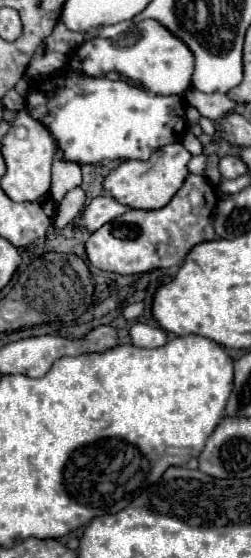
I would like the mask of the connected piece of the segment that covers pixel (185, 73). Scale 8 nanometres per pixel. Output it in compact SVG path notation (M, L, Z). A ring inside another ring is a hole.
M145 19L145 21L139 21L139 23L133 23L125 35L119 35L113 39L103 39L103 37L93 37L89 41L85 41L79 51L75 51L75 55L71 57L71 63L69 63L69 69L75 71L75 73L83 73L85 75L93 75L93 77L99 77L99 75L105 75L109 71L117 71L121 75L125 75L129 81L141 85L143 89L147 91L153 91L157 95L183 95L189 85L191 85L191 73L193 73L193 53L187 49L185 43L181 43L175 35L171 35L165 27L161 27L157 21L153 19Z

